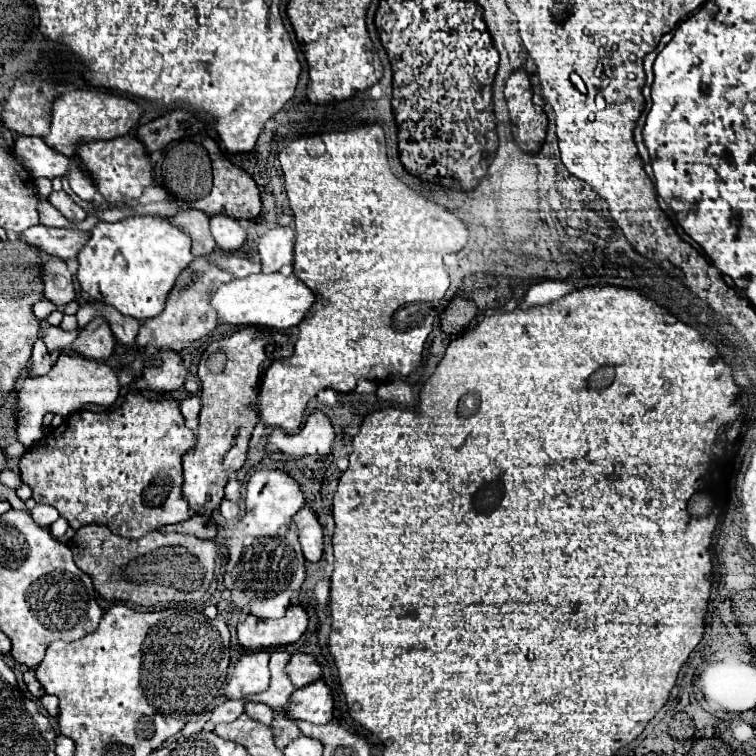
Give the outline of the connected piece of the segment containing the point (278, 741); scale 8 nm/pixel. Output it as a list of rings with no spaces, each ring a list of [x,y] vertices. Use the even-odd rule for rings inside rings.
[[[275,714],[271,728],[273,728],[273,736],[275,736],[275,746],[279,750],[283,750],[289,742],[293,742],[301,734],[297,724],[291,718],[283,716],[283,714]]]

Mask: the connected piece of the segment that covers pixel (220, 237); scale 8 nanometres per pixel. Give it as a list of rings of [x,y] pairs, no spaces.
[[[227,214],[211,216],[211,234],[223,252],[235,252],[245,242],[245,228],[237,218]]]

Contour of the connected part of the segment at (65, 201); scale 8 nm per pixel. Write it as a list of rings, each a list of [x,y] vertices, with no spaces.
[[[59,190],[59,192],[51,192],[47,198],[63,216],[67,216],[73,222],[81,222],[87,218],[87,212],[83,210],[83,206],[79,206],[67,192]]]

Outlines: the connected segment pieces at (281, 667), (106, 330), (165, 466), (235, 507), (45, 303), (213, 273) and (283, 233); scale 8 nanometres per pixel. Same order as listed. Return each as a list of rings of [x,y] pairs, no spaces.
[[[277,648],[271,652],[271,684],[265,692],[259,692],[251,698],[251,702],[263,702],[267,704],[273,712],[285,712],[285,706],[289,704],[289,698],[291,694],[295,692],[295,686],[291,684],[287,672],[285,672],[285,666],[289,664],[291,660],[291,654]]]
[[[95,318],[91,320],[91,324],[87,324],[79,338],[73,342],[73,350],[81,356],[93,358],[93,360],[105,360],[113,354],[115,350],[115,336],[107,324],[107,320],[103,318]]]
[[[135,382],[129,384],[129,394],[123,404],[111,412],[79,410],[63,420],[59,428],[49,430],[43,440],[31,446],[19,460],[19,476],[31,486],[37,504],[49,504],[69,522],[73,530],[87,524],[105,524],[111,532],[123,538],[141,538],[151,530],[161,530],[167,524],[179,524],[193,516],[183,498],[183,456],[195,448],[195,434],[185,426],[185,418],[175,398],[147,398]]]
[[[223,500],[221,502],[221,516],[225,518],[225,520],[237,520],[239,518],[239,514],[241,514],[241,508],[239,508],[239,504],[235,504],[235,502],[231,502],[231,500]]]
[[[41,300],[41,302],[37,302],[37,304],[33,306],[33,312],[35,312],[35,316],[37,316],[39,320],[45,320],[55,308],[57,308],[57,306],[55,306],[53,302],[49,302],[49,300]]]
[[[207,256],[195,258],[191,262],[191,266],[187,270],[183,270],[183,274],[179,276],[175,288],[171,290],[171,294],[167,298],[165,310],[159,316],[141,324],[141,330],[135,340],[137,346],[155,344],[157,348],[163,348],[163,346],[171,346],[173,342],[199,340],[201,336],[211,334],[215,330],[215,326],[219,324],[219,318],[217,318],[217,312],[211,308],[209,300],[221,284],[231,282],[231,280],[233,280],[233,276],[229,272],[225,272],[223,268],[219,268],[215,262],[211,262]]]
[[[277,226],[267,230],[259,240],[259,256],[263,264],[263,272],[279,272],[281,266],[293,262],[293,244],[295,230],[289,226]]]

